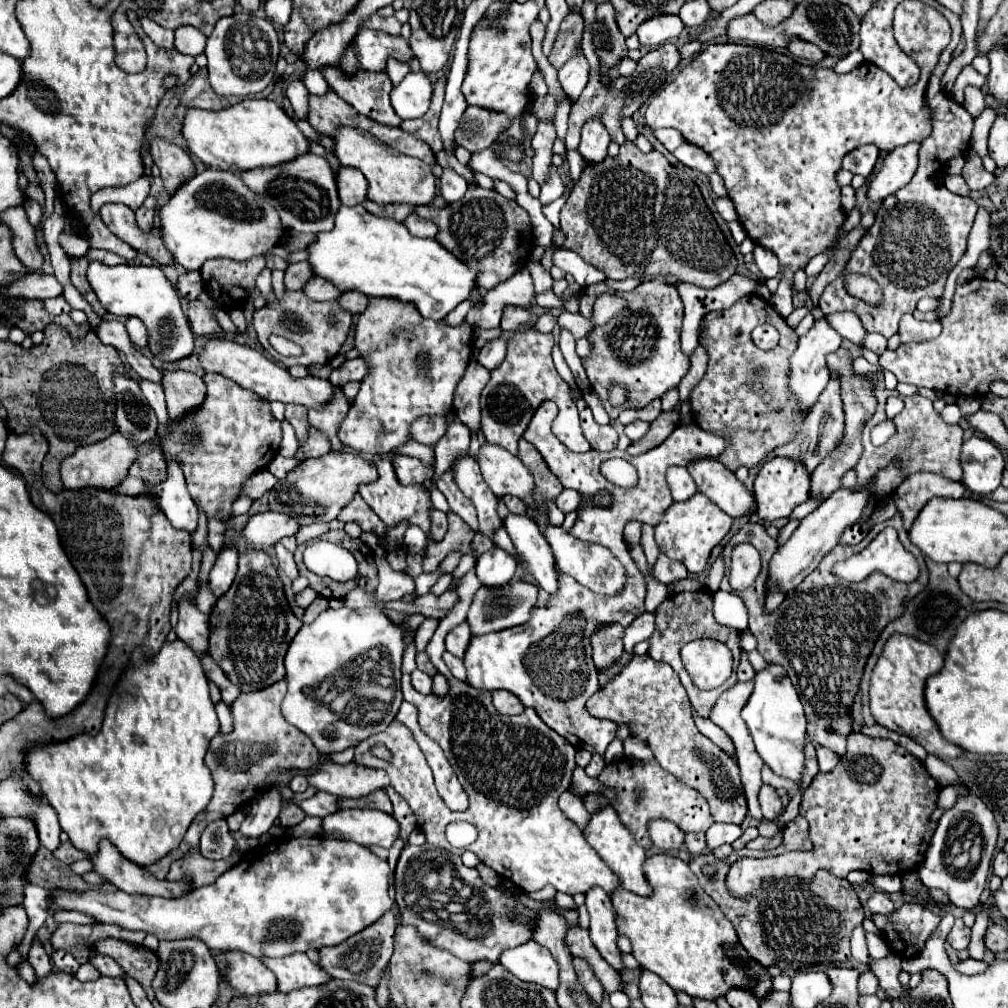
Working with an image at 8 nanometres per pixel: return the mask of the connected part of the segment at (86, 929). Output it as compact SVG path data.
M61 923L51 935L51 945L53 945L53 949L69 951L79 963L85 963L89 959L91 943L95 943L99 939L109 939L109 937L141 945L145 939L145 933L127 931L123 927L105 925L105 923L91 923L91 925Z

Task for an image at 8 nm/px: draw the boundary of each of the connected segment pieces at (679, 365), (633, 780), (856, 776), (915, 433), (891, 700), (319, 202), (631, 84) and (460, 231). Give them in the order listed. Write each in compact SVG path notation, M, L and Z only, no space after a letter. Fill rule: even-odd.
M651 279L651 281L643 281L639 287L635 287L629 293L617 293L617 295L621 295L629 301L629 311L623 311L615 319L615 329L611 329L611 323L607 323L605 327L599 327L589 335L589 339L593 343L593 353L589 357L585 357L585 361L583 361L583 367L585 367L587 377L591 381L591 389L597 391L597 395L603 401L603 407L607 409L611 419L615 419L621 409L643 409L653 399L659 399L667 389L677 387L681 377L689 369L689 359L681 353L681 347L679 347L681 321L683 321L683 303L681 303L679 293L675 295L673 285L663 283L659 279ZM613 383L625 385L627 399L621 407L613 407L609 403L607 393L609 393L609 385L613 385Z
M629 757L615 759L613 765L603 769L603 773L599 775L599 781L607 787L615 787L617 799L607 801L601 797L601 793L591 793L591 795L587 795L587 799L583 799L587 811L593 813L593 811L597 811L599 805L611 805L619 813L623 825L631 831L635 841L645 849L653 847L653 843L647 835L647 821L649 819L655 819L655 817L669 819L679 829L683 829L687 833L689 831L707 831L713 825L713 817L709 813L707 801L695 789L685 787L671 773L661 769L655 759L653 761L637 761L637 759L629 759Z
M853 731L849 737L847 737L847 755L839 761L839 767L835 767L831 773L817 773L815 779L811 781L811 785L807 789L803 789L803 799L801 799L801 807L799 807L799 815L803 815L807 821L809 821L809 831L811 831L811 841L813 841L813 849L811 851L791 851L783 853L779 857L763 857L763 859L749 859L749 857L741 857L737 859L729 873L727 873L727 891L733 895L733 897L741 897L741 899L747 899L749 895L753 895L757 889L761 889L771 877L773 879L789 879L789 877L799 877L803 881L811 881L811 877L819 871L819 869L827 869L831 871L833 875L837 877L847 877L849 871L855 871L855 869L861 869L861 871L867 871L867 873L879 873L879 875L899 875L903 871L915 871L923 857L925 857L925 851L927 851L927 845L929 845L929 839L931 839L931 833L935 831L935 825L937 823L931 823L929 821L929 815L935 811L935 801L937 801L937 793L939 793L939 783L927 773L925 765L915 759L911 753L907 753L901 745L893 743L891 739L875 739L875 737L869 737L869 735L863 735L861 731Z
M881 387L875 389L875 395L877 395L879 405L877 405L875 415L867 421L867 425L863 429L863 455L861 455L859 463L855 465L857 487L867 485L871 481L871 477L877 473L877 469L889 465L893 459L903 461L903 469L905 469L907 475L917 473L917 471L933 471L933 473L939 473L943 477L961 481L961 475L963 475L963 469L961 469L961 463L959 463L959 451L961 451L961 445L963 445L963 429L961 429L961 425L945 423L943 417L933 409L933 401L923 397L923 395L903 397L897 391L889 391L889 389L881 389ZM891 395L901 397L903 403L905 403L905 409L893 419L893 423L897 425L897 433L885 445L875 447L869 441L869 429L873 429L875 425L887 421L885 399L891 397Z
M891 635L871 673L869 707L871 707L871 715L875 717L879 725L891 731L909 735L931 755L955 759L963 753L963 749L959 749L957 745L941 737L935 721L931 719L925 707L925 699L923 699L927 677L935 675L943 667L943 655L935 651L935 661L933 661L933 649L935 647L931 647L929 643L919 643L917 639L911 639L909 635Z
M299 155L291 163L281 163L279 167L259 167L259 171L239 171L237 173L251 191L273 199L285 207L277 207L281 223L287 229L299 233L321 233L333 227L333 219L339 211L339 197L335 185L335 171L329 167L325 157L319 155Z
M665 43L665 45L661 45L661 47L653 49L653 51L649 51L645 57L641 57L641 59L637 61L637 69L635 69L635 73L633 73L631 77L627 77L627 79L623 79L623 77L615 79L613 85L611 85L611 89L603 87L603 85L599 83L599 77L589 79L589 83L587 83L587 87L583 89L581 97L579 97L577 101L573 101L573 105L571 105L569 131L567 131L567 137L565 137L565 149L577 149L581 125L583 125L587 119L591 119L591 117L601 117L601 121L605 123L605 127L607 127L611 139L613 139L615 143L619 143L619 145L625 143L627 137L623 135L621 125L619 125L621 117L633 115L633 113L647 101L647 97L667 81L667 77L669 77L671 71L679 65L679 61L681 61L681 55L679 55L677 45Z
M477 183L467 187L463 199L437 209L437 207L417 207L415 213L433 221L439 231L435 239L453 253L467 267L477 271L477 285L483 289L493 289L501 281L509 279L515 271L519 271L531 251L533 223L529 213L517 205L513 199L505 199L495 189L483 189Z

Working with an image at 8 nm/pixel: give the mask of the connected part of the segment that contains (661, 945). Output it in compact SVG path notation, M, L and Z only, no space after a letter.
M655 853L645 859L643 871L649 887L653 887L653 895L639 897L625 889L615 889L615 895L611 895L611 903L617 915L617 931L631 941L631 953L643 969L653 971L673 989L681 989L687 995L699 999L713 1001L715 997L725 995L729 987L745 987L753 991L757 999L771 991L771 977L765 973L765 967L761 967L759 963L755 963L755 959L747 955L737 939L733 925L725 919L719 905L701 889L699 879L695 877L687 861L671 853Z

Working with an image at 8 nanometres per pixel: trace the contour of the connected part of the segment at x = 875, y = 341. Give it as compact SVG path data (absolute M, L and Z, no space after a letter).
M869 333L863 343L865 343L867 349L875 351L877 355L881 355L881 353L887 349L887 339L885 339L881 333Z

